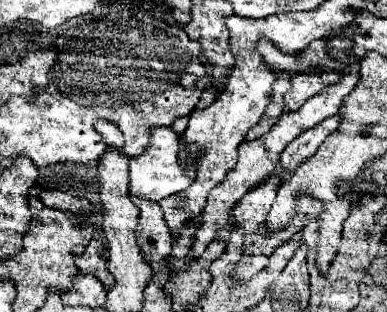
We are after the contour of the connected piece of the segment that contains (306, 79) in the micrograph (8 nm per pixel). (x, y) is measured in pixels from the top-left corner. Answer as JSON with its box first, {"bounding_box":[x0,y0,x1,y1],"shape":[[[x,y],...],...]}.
{"bounding_box":[285,71,339,111],"shape":[[[323,71],[323,73],[299,73],[291,79],[291,91],[285,93],[285,107],[289,111],[299,109],[307,99],[319,95],[333,83],[339,83],[339,73]]]}

